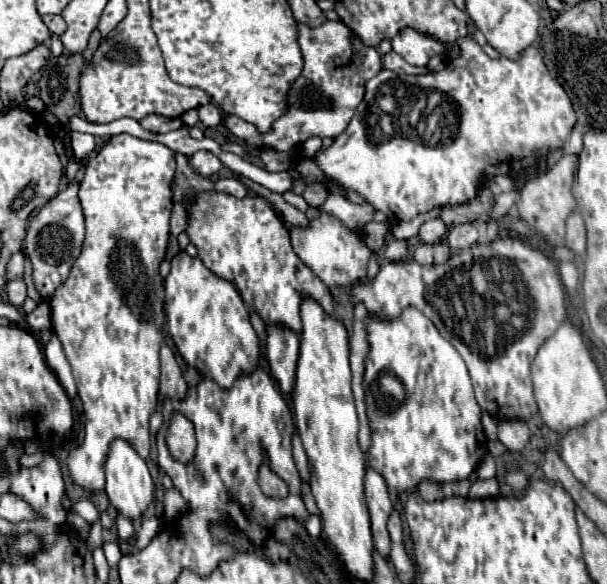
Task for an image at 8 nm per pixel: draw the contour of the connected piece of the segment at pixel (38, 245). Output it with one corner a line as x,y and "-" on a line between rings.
79,182
69,184
45,208
41,208
41,212
33,216
27,226
25,252
33,264
33,284
43,300
47,300
65,282
65,276
69,276
69,268
73,266
73,260
81,252
85,222
83,222
77,190
79,190

